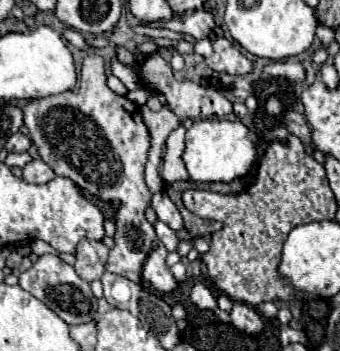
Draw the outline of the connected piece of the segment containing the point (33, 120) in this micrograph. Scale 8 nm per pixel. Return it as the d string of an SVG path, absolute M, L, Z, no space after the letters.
M86 56L82 62L82 74L76 92L62 92L56 96L46 96L46 98L36 98L30 100L24 106L24 124L30 130L30 138L38 148L40 158L52 166L52 170L62 176L62 178L72 178L80 188L84 188L88 194L94 196L94 190L100 200L110 200L118 202L116 212L114 212L114 224L116 224L116 234L114 234L114 248L108 254L106 270L116 272L128 280L134 280L142 284L142 268L156 244L156 232L154 226L144 218L144 210L150 204L150 190L144 184L144 164L150 148L150 134L146 124L142 122L140 108L132 104L126 96L114 94L106 86L106 74L104 74L104 58L100 56Z

